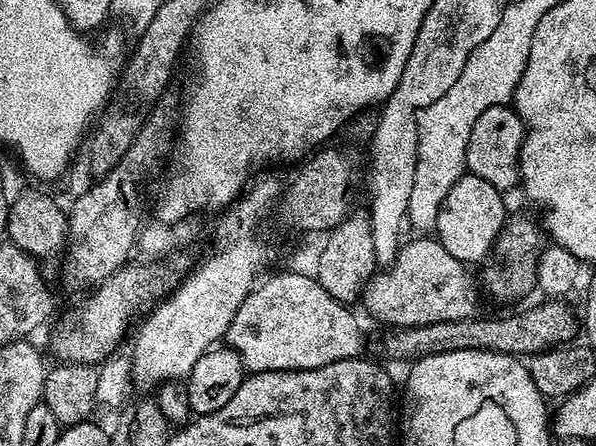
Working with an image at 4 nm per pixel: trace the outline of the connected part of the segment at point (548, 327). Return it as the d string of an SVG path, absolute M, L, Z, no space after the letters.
M544 300L541 306L532 306L521 314L508 314L505 318L463 318L439 322L429 326L402 326L391 331L388 350L396 358L415 360L427 354L458 352L459 350L485 350L495 354L531 356L555 346L567 346L576 334L576 314L564 300Z

